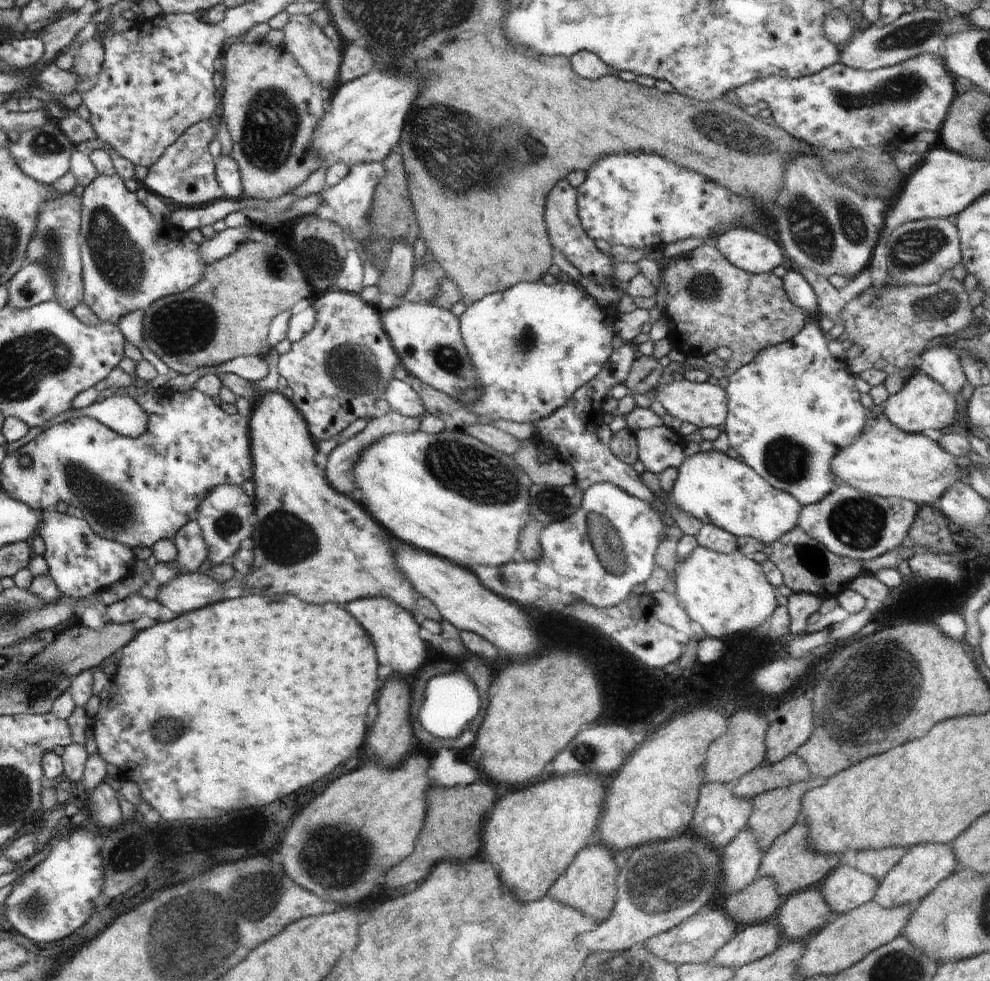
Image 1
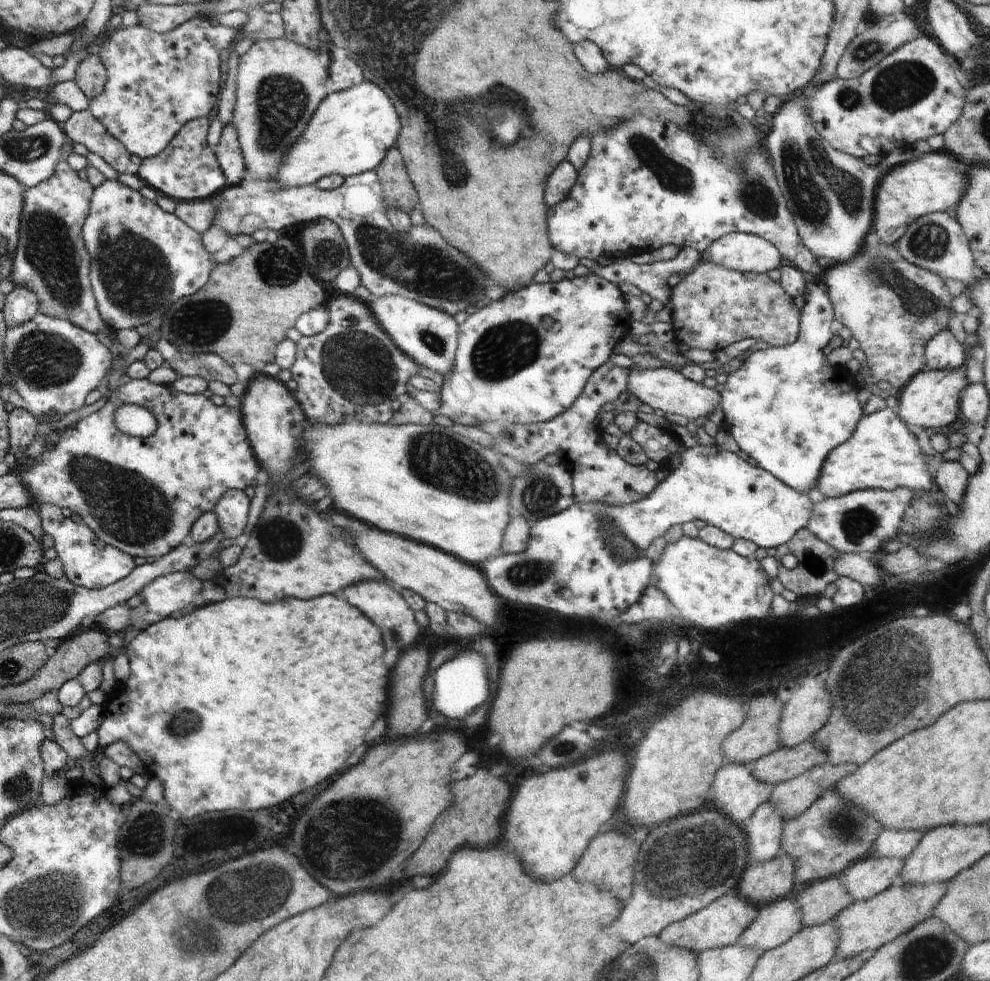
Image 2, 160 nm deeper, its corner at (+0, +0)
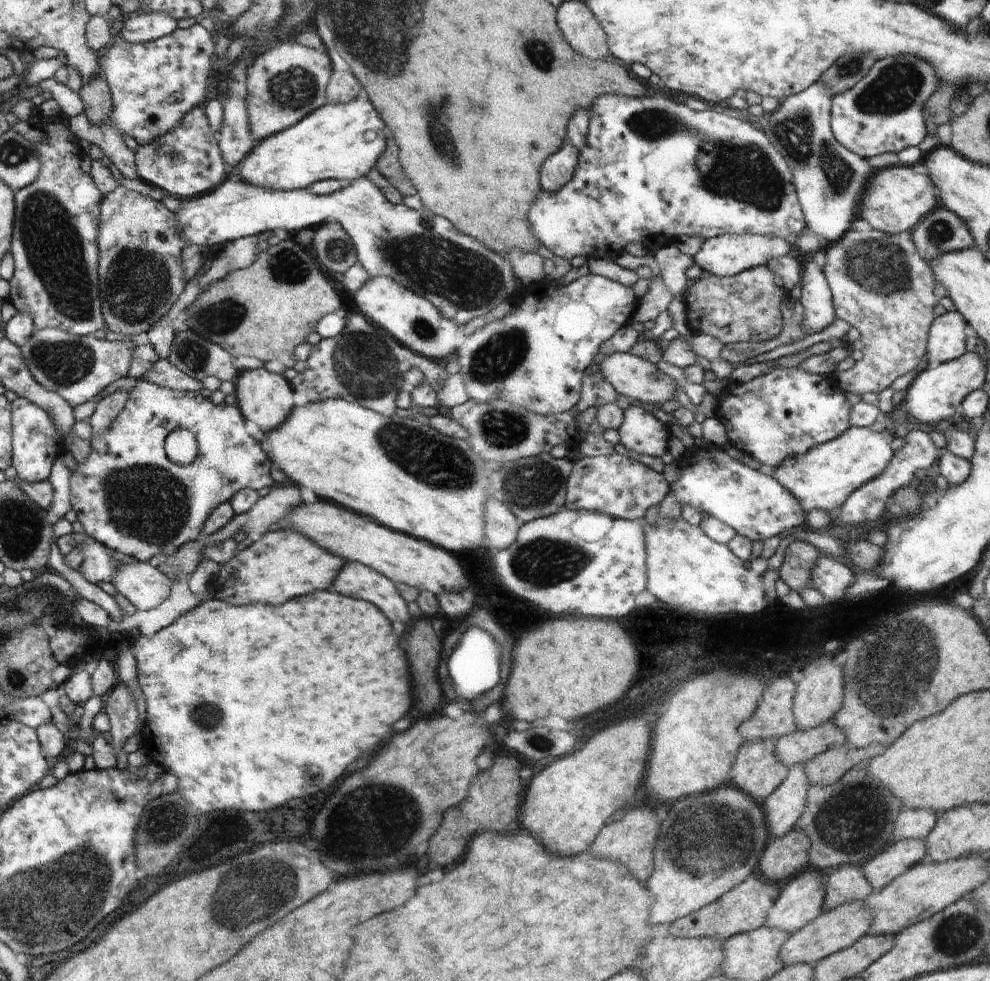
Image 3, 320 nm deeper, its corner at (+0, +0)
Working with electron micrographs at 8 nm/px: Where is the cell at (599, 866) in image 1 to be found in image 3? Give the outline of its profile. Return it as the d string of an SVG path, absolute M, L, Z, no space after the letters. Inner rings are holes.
M646 806L632 808L622 820L614 822L610 826L604 826L600 830L600 836L590 846L590 854L594 854L596 858L614 856L616 860L622 860L636 874L636 878L646 880L646 878L650 878L652 868L654 868L652 852L654 852L654 846L656 846L658 830L660 830L658 818L656 818L656 814L650 808L646 808Z

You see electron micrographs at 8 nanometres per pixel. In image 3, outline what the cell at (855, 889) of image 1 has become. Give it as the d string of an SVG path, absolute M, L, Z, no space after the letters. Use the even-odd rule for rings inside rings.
M900 839L892 842L884 851L873 855L862 868L875 892L912 866L928 862L928 856L929 850L924 839Z

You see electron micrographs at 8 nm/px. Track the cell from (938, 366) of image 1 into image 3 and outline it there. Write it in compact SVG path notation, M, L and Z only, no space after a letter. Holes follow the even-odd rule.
M956 309L936 316L927 336L928 362L945 363L964 354L966 352L966 334L964 333L966 326L967 322Z

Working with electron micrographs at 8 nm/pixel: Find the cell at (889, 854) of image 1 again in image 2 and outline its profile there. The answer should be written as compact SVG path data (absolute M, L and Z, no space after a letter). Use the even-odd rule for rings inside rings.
M884 830L875 840L874 855L904 860L918 846L926 830Z

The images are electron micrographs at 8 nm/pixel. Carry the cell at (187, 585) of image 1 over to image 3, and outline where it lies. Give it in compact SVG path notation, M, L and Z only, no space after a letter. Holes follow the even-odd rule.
M134 561L120 562L111 583L137 611L147 611L170 596L170 587L176 580L147 561Z

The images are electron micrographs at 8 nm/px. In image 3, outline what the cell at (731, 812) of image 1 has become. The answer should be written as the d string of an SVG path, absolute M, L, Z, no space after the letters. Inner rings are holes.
M776 740L744 741L732 765L731 784L745 790L758 804L776 790L789 768L773 754Z

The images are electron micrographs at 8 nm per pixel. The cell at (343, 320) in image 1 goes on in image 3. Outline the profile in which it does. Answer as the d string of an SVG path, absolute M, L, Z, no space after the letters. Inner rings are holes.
M348 313L347 323L344 332L338 336L321 339L310 352L306 361L306 370L302 373L304 376L303 384L308 389L308 402L328 401L332 399L344 399L353 402L368 409L376 411L384 416L396 415L396 397L401 392L403 385L403 374L412 368L418 368L423 373L432 388L439 391L445 380L450 376L443 362L438 362L425 356L413 353L408 347L399 343L388 331L378 328L376 324L370 324L362 313Z

